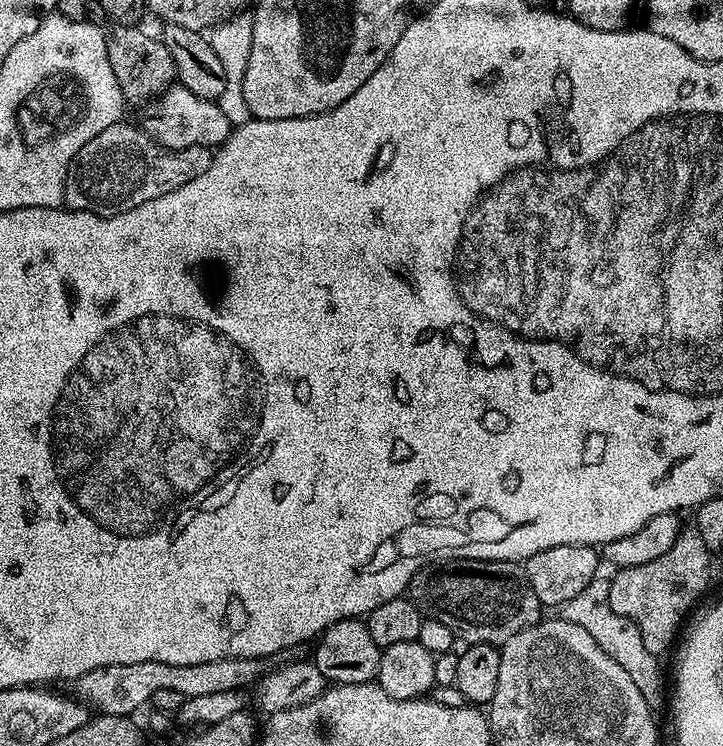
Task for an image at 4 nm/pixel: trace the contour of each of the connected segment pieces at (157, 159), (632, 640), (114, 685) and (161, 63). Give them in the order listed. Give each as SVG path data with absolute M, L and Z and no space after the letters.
M121 122L102 130L78 150L78 154L68 166L66 186L64 187L64 204L73 212L89 212L95 216L117 216L126 210L134 210L144 202L154 198L162 198L162 194L170 194L170 190L178 190L178 186L186 186L200 174L210 170L210 162L214 155L213 149L202 146L189 148L164 148L144 133L143 127L136 128L129 122Z
M607 579L592 580L590 586L582 590L582 594L570 598L570 602L564 604L562 616L563 619L574 622L574 626L582 626L582 630L590 633L590 638L594 638L594 642L598 642L598 646L602 646L602 650L606 650L606 654L610 654L610 658L618 662L618 666L622 666L626 674L630 674L640 693L649 702L656 702L660 696L661 661L654 654L650 654L650 650L646 650L636 625L628 623L618 614L614 614L614 610L610 610L610 586Z
M222 658L214 662L198 662L194 666L170 666L170 662L130 662L122 666L98 666L98 670L90 670L90 674L82 674L79 680L75 681L74 688L77 688L79 699L89 709L106 716L131 717L132 712L139 710L143 704L151 705L156 699L158 690L178 690L186 698L198 698L201 694L222 694L222 690L238 692L249 686L255 685L260 677L269 671L270 664L267 659L261 658Z
M116 22L112 29L104 32L106 42L106 58L110 58L110 66L114 70L114 78L118 78L118 86L124 93L125 101L144 100L151 102L167 88L173 87L177 79L174 58L170 58L170 50L163 39L151 36L140 28L131 28L131 23Z

